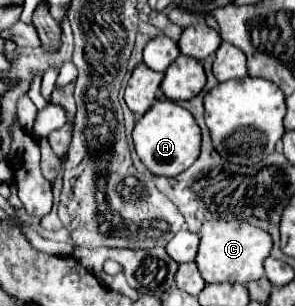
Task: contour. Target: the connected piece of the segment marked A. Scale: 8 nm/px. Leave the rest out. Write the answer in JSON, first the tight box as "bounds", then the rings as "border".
{"bounds":[132,100,202,176],"border":[[[158,100],[136,122],[132,138],[134,138],[134,148],[140,156],[140,160],[152,174],[176,176],[176,174],[184,172],[186,168],[190,168],[194,164],[194,160],[200,156],[200,142],[202,142],[200,126],[196,124],[194,116],[186,108],[182,108],[180,104],[170,102],[170,100]]]}

